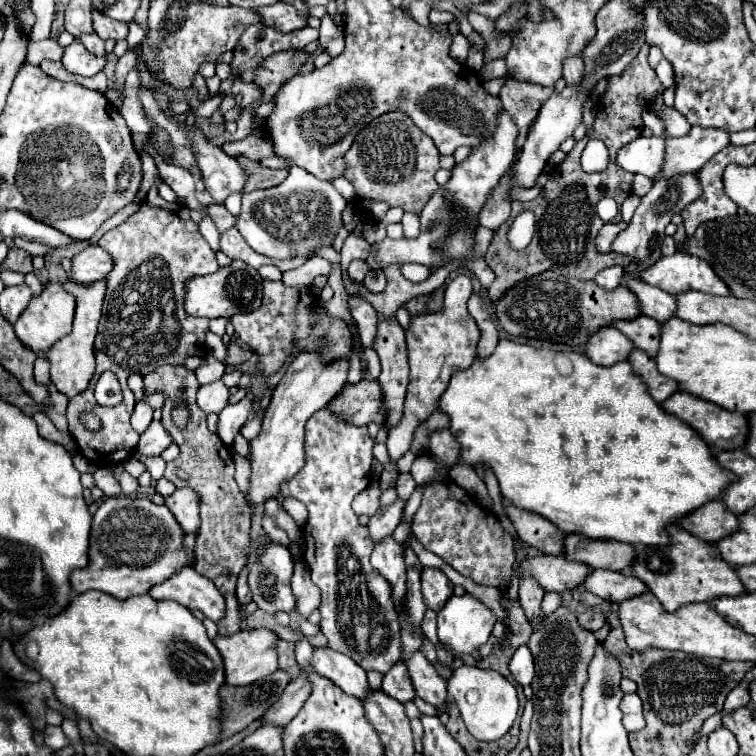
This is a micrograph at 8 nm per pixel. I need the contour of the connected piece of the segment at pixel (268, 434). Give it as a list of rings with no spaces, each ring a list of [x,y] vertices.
[[[298,353],[286,375],[280,379],[272,393],[272,401],[266,409],[264,421],[262,421],[262,431],[260,435],[250,441],[252,445],[252,489],[248,495],[248,503],[264,503],[266,499],[274,499],[280,491],[280,485],[288,479],[292,479],[300,467],[304,465],[304,427],[306,421],[326,407],[348,383],[348,357],[344,359],[334,359],[334,361],[324,361],[320,353]]]

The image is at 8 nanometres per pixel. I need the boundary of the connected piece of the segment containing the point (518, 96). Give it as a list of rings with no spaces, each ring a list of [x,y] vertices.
[[[508,77],[500,89],[500,99],[502,99],[502,107],[512,115],[514,123],[520,129],[516,147],[518,151],[522,149],[522,143],[526,141],[528,129],[532,125],[532,121],[536,119],[538,107],[542,107],[542,103],[554,93],[554,89],[548,87],[540,87],[540,85],[528,85],[524,81],[516,81],[512,77]]]

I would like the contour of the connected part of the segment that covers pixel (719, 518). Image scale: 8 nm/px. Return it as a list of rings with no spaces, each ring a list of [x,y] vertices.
[[[718,499],[704,505],[694,515],[680,519],[678,525],[702,541],[718,543],[718,539],[724,539],[738,531],[738,517],[728,511],[724,501]]]

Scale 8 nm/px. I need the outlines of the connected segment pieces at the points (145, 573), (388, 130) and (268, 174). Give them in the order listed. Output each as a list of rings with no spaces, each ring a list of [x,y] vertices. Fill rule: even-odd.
[[[120,495],[106,499],[94,513],[90,565],[72,571],[70,583],[76,593],[96,589],[124,601],[148,593],[156,583],[170,579],[186,565],[192,565],[192,557],[184,549],[184,531],[168,507],[154,505],[148,497]]]
[[[390,111],[370,121],[356,135],[344,159],[348,163],[344,177],[354,185],[358,197],[384,201],[388,207],[400,207],[408,213],[420,215],[428,199],[440,187],[434,179],[434,173],[440,169],[440,153],[434,141],[402,111]]]
[[[240,157],[238,161],[250,173],[248,183],[244,187],[244,191],[248,191],[248,193],[256,191],[256,189],[276,187],[276,185],[280,185],[288,177],[288,169],[266,169],[266,167],[260,167],[256,161],[248,161],[244,157]]]

